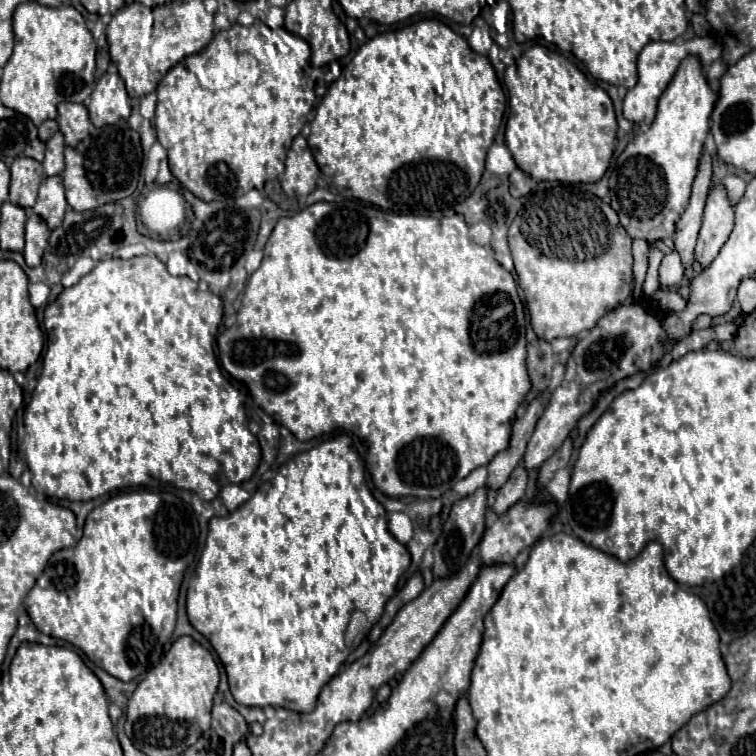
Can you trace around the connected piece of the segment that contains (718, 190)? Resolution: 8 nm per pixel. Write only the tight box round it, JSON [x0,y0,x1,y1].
[695,186,733,270]

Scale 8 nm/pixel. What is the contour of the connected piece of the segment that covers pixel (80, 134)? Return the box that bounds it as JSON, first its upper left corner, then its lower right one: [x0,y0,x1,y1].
[57,102,89,148]

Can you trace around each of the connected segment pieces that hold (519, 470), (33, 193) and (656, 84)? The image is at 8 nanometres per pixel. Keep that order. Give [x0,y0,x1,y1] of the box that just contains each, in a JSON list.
[[493,464,527,514],[9,156,43,210],[623,38,721,124]]

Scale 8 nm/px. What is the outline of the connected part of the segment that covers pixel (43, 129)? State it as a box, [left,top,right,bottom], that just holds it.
[39,120,57,142]

